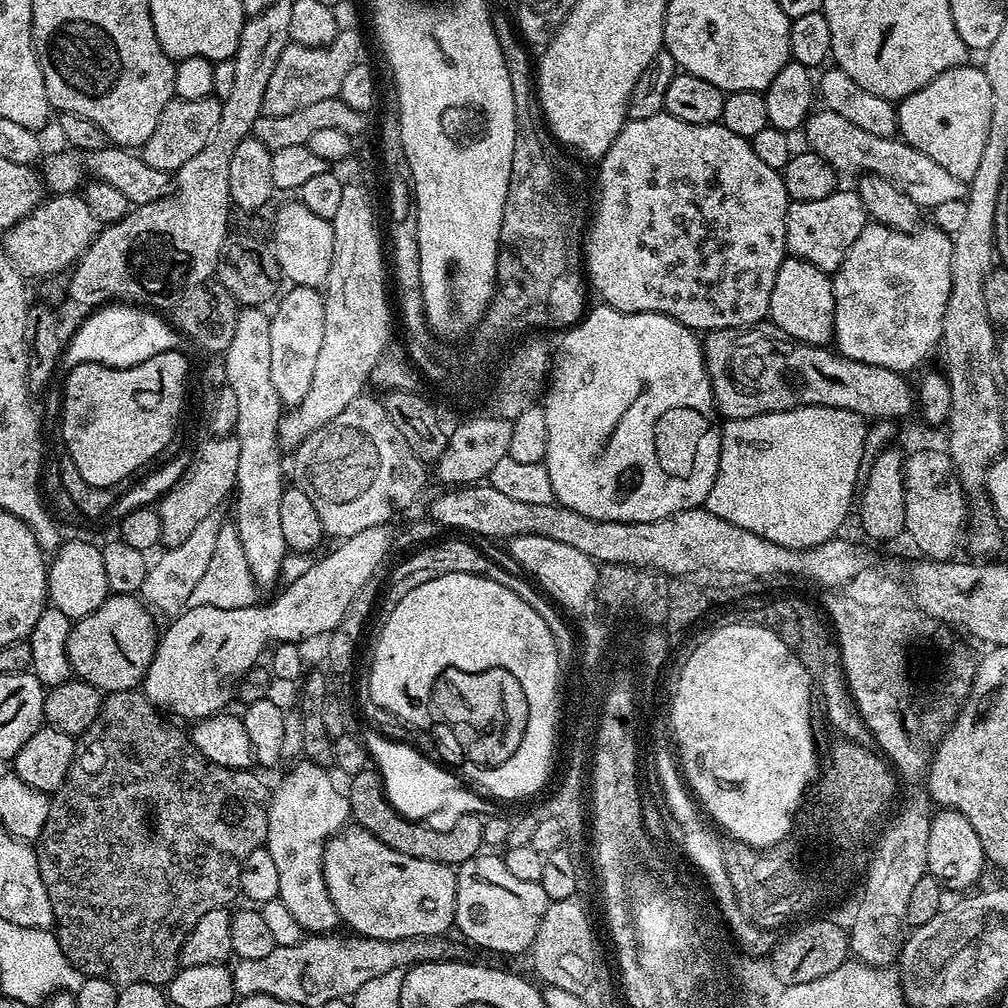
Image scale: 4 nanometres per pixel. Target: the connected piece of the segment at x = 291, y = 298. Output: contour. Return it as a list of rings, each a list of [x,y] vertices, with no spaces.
[[[306,286],[287,290],[275,301],[276,309],[270,312],[270,376],[274,378],[274,390],[278,390],[281,405],[295,406],[306,398],[306,390],[310,390],[314,379],[314,366],[322,346],[324,298],[317,289]]]

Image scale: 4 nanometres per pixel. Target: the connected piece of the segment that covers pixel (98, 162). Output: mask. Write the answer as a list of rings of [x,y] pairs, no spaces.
[[[105,146],[102,150],[85,152],[83,155],[75,150],[56,152],[48,161],[43,161],[42,180],[53,193],[72,194],[85,183],[84,168],[92,180],[101,180],[126,194],[129,205],[149,204],[165,195],[170,188],[169,173],[154,170],[154,166],[146,166],[143,155],[119,146]]]

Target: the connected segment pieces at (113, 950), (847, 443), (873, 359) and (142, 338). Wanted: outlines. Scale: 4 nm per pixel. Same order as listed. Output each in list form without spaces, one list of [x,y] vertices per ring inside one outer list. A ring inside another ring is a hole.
[[[133,690],[130,692],[109,692],[103,697],[100,705],[100,713],[98,718],[94,718],[94,722],[90,722],[90,726],[76,740],[76,749],[74,750],[74,758],[72,765],[68,771],[68,777],[64,780],[64,784],[56,789],[51,797],[52,805],[50,806],[50,814],[46,818],[46,826],[42,826],[42,834],[39,840],[35,841],[34,849],[37,856],[38,870],[41,872],[41,880],[45,883],[50,898],[50,906],[53,907],[53,918],[55,920],[54,931],[56,940],[62,946],[62,950],[66,954],[66,958],[71,964],[77,968],[84,976],[93,976],[94,978],[106,978],[106,982],[114,982],[117,986],[133,984],[134,982],[150,982],[151,984],[159,984],[167,986],[174,978],[174,974],[178,970],[178,961],[180,959],[180,951],[182,950],[182,942],[186,942],[186,938],[190,934],[190,930],[194,930],[194,926],[198,926],[198,918],[202,918],[202,914],[206,914],[209,910],[215,908],[228,908],[231,900],[235,896],[241,895],[240,875],[242,874],[242,862],[246,862],[248,855],[261,847],[268,838],[268,805],[270,803],[270,788],[264,785],[264,780],[260,776],[255,776],[255,771],[247,768],[223,768],[214,762],[210,762],[205,756],[201,756],[194,745],[192,745],[191,735],[187,731],[184,732],[180,728],[175,728],[172,724],[167,724],[163,720],[165,717],[152,705],[151,702],[144,697],[143,691]]]
[[[826,406],[795,408],[754,418],[724,420],[720,429],[720,461],[714,486],[703,507],[710,514],[742,526],[778,546],[813,548],[833,539],[844,524],[848,511],[853,511],[854,497],[862,480],[869,425],[865,417],[850,410]]]
[[[868,223],[832,276],[836,299],[835,351],[858,362],[870,362],[870,366],[886,366],[886,370],[909,374],[935,348],[937,351],[941,343],[951,285],[952,237],[947,236],[941,228],[924,226],[914,232],[895,232],[885,224]]]
[[[104,306],[93,311],[92,316],[72,336],[72,341],[67,341],[62,352],[62,360],[65,365],[74,364],[108,364],[112,368],[129,368],[135,364],[146,362],[146,358],[154,358],[154,354],[173,351],[177,347],[177,333],[173,325],[167,319],[159,320],[157,313],[145,310],[140,306]]]

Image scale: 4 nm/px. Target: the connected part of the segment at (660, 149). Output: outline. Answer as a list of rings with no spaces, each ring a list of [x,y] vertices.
[[[667,112],[654,114],[654,118],[628,120],[624,129],[614,138],[610,150],[598,161],[600,167],[600,197],[595,197],[594,211],[586,228],[586,239],[582,244],[582,260],[586,265],[586,276],[590,288],[601,296],[603,303],[619,312],[653,312],[674,318],[687,328],[707,334],[723,328],[750,328],[768,316],[770,290],[774,290],[774,278],[778,278],[778,266],[786,259],[786,214],[788,213],[788,191],[780,172],[770,170],[766,162],[754,155],[752,141],[726,130],[719,122],[715,124],[691,124],[674,118]]]

